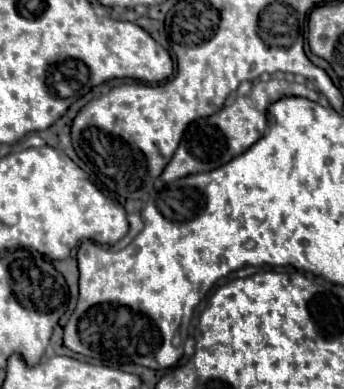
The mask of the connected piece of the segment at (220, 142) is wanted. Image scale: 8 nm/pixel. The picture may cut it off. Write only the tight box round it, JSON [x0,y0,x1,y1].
[160,80,318,182]

